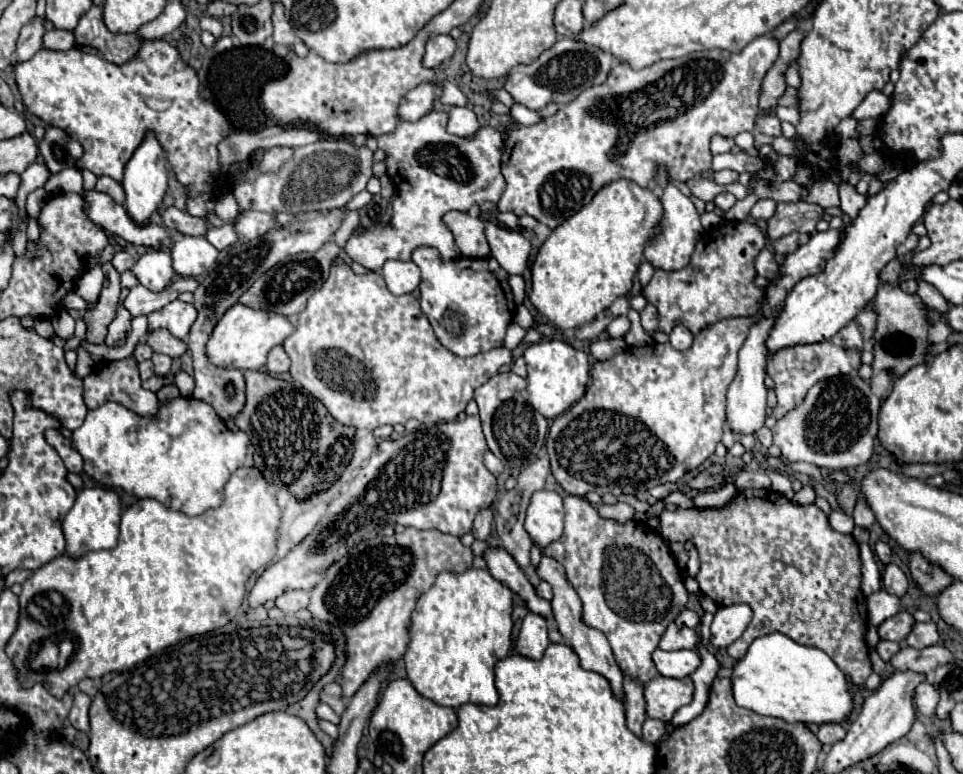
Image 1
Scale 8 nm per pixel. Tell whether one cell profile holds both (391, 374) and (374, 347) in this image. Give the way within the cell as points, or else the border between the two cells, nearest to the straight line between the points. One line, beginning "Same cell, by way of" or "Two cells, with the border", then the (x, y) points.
Same cell, by way of (379, 360)

